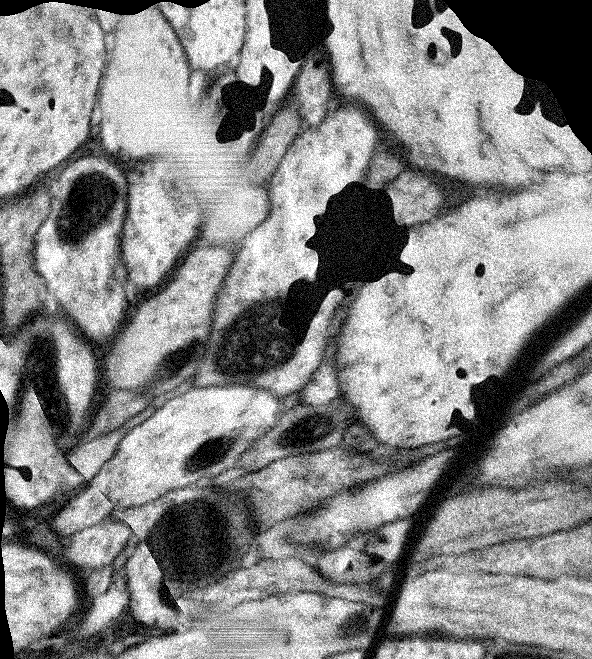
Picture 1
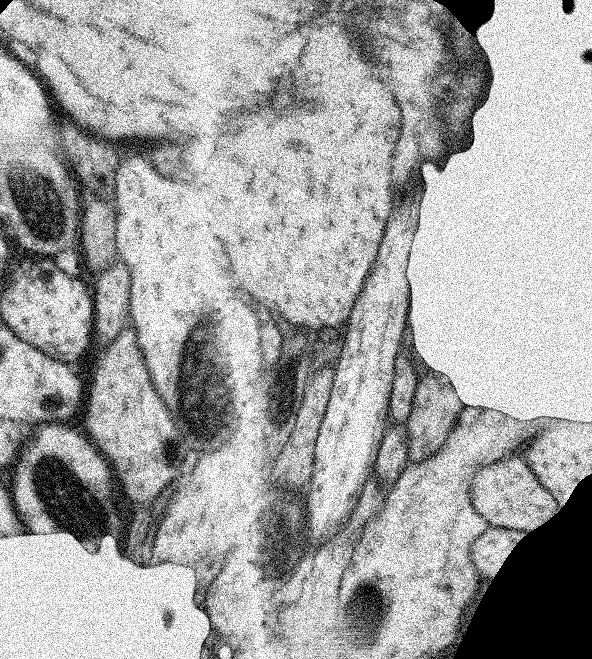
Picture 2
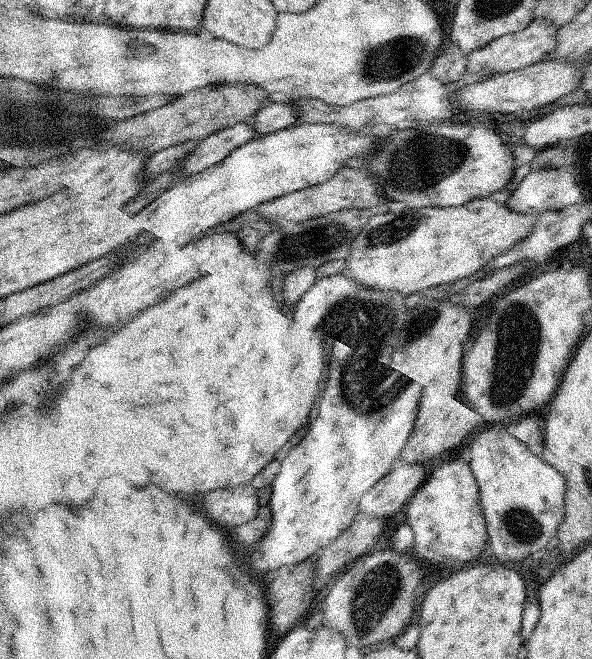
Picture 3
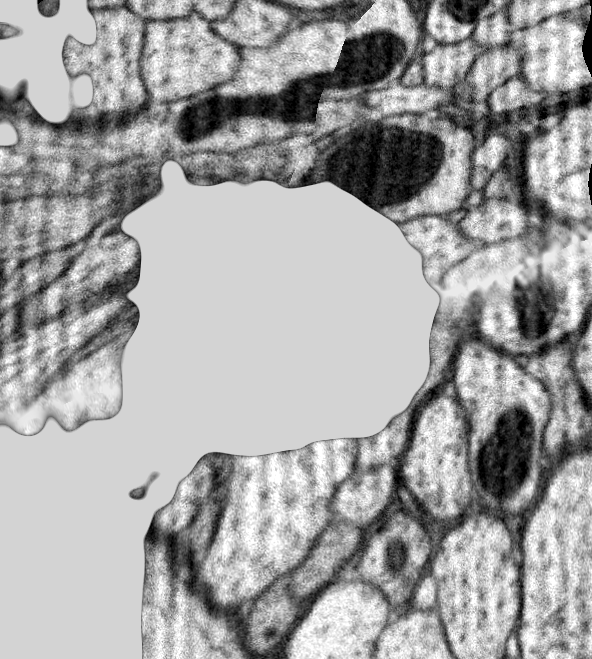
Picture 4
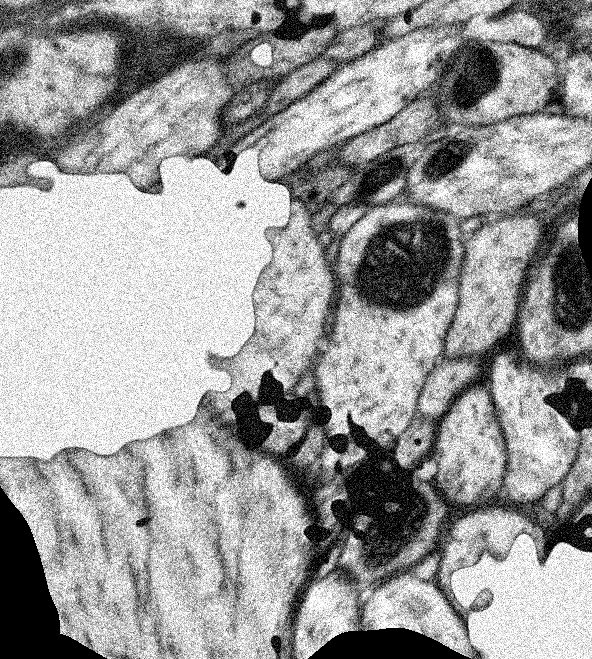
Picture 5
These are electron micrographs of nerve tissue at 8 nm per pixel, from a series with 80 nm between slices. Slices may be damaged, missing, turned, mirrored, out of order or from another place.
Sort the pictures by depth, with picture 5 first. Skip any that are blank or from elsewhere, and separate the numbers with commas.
5, 2, 3, 1, 4

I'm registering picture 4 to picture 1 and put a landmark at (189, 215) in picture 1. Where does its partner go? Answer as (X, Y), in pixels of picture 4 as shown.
(410, 480)

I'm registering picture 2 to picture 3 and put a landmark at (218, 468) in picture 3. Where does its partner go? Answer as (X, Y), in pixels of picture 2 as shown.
(243, 145)

